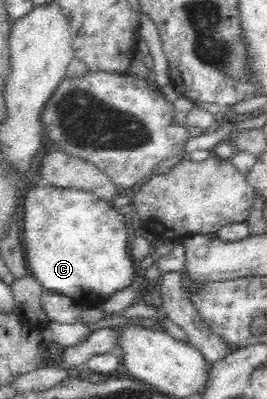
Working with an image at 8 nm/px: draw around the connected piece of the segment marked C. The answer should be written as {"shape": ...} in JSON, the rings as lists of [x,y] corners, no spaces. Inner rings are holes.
{"shape":[[[51,185],[35,187],[24,199],[23,218],[23,247],[29,261],[29,269],[44,289],[58,291],[81,304],[93,306],[127,287],[132,287],[136,278],[142,276],[142,266],[130,255],[126,219],[123,214],[117,212],[112,202],[101,201],[89,191],[63,189]]]}

